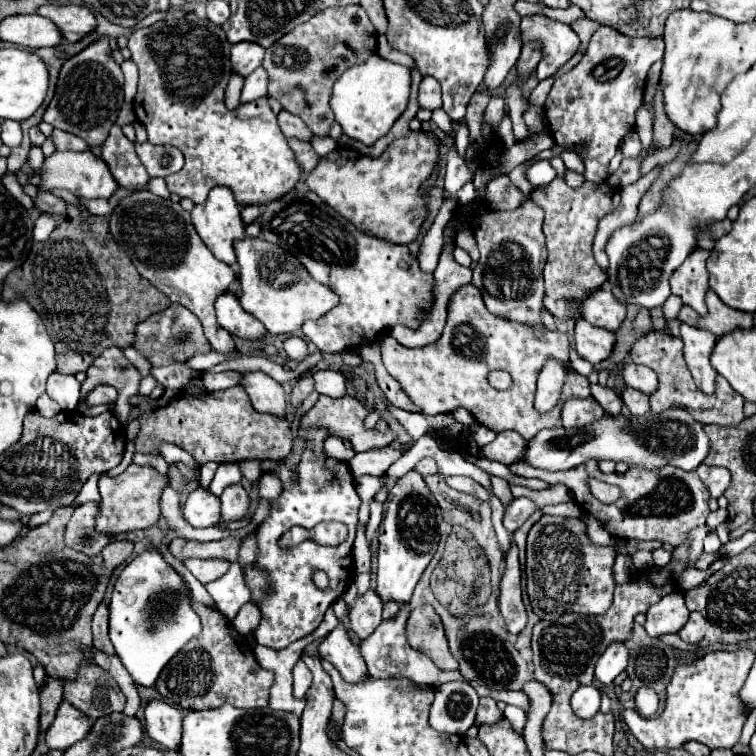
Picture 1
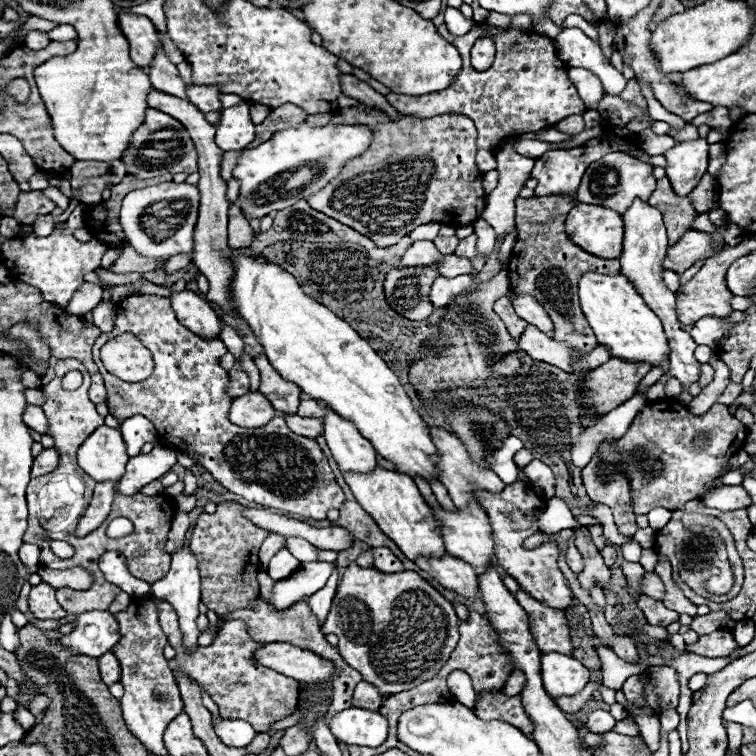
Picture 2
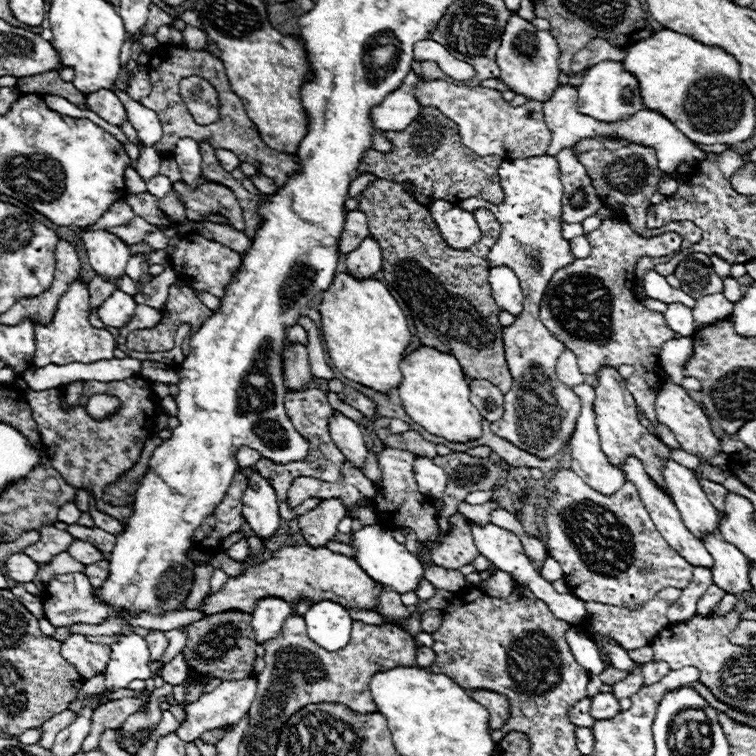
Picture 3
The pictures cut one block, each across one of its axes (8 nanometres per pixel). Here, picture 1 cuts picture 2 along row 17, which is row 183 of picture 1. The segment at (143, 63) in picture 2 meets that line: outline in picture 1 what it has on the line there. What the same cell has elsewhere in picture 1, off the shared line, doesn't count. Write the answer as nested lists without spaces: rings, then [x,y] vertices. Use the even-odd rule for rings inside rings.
[[[118,124],[112,126],[102,148],[102,160],[108,164],[114,180],[120,186],[128,188],[144,188],[150,180],[146,168],[136,156],[134,142],[130,142]]]

